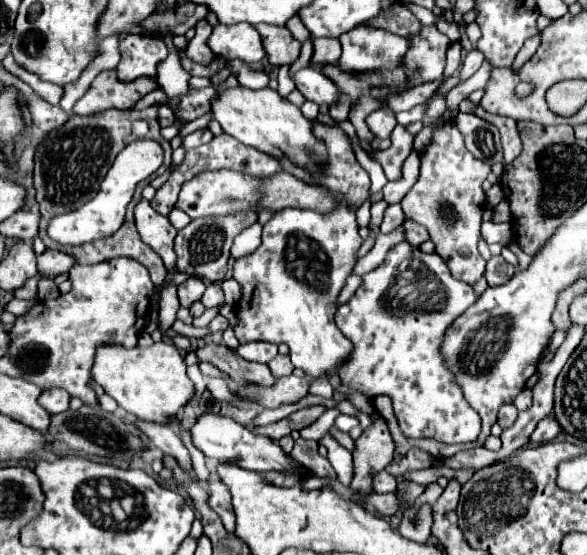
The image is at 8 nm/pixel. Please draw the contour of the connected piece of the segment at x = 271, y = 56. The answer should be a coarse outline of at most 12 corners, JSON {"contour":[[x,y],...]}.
{"contour":[[257,24],[269,64],[293,64],[301,42],[287,28]]}

